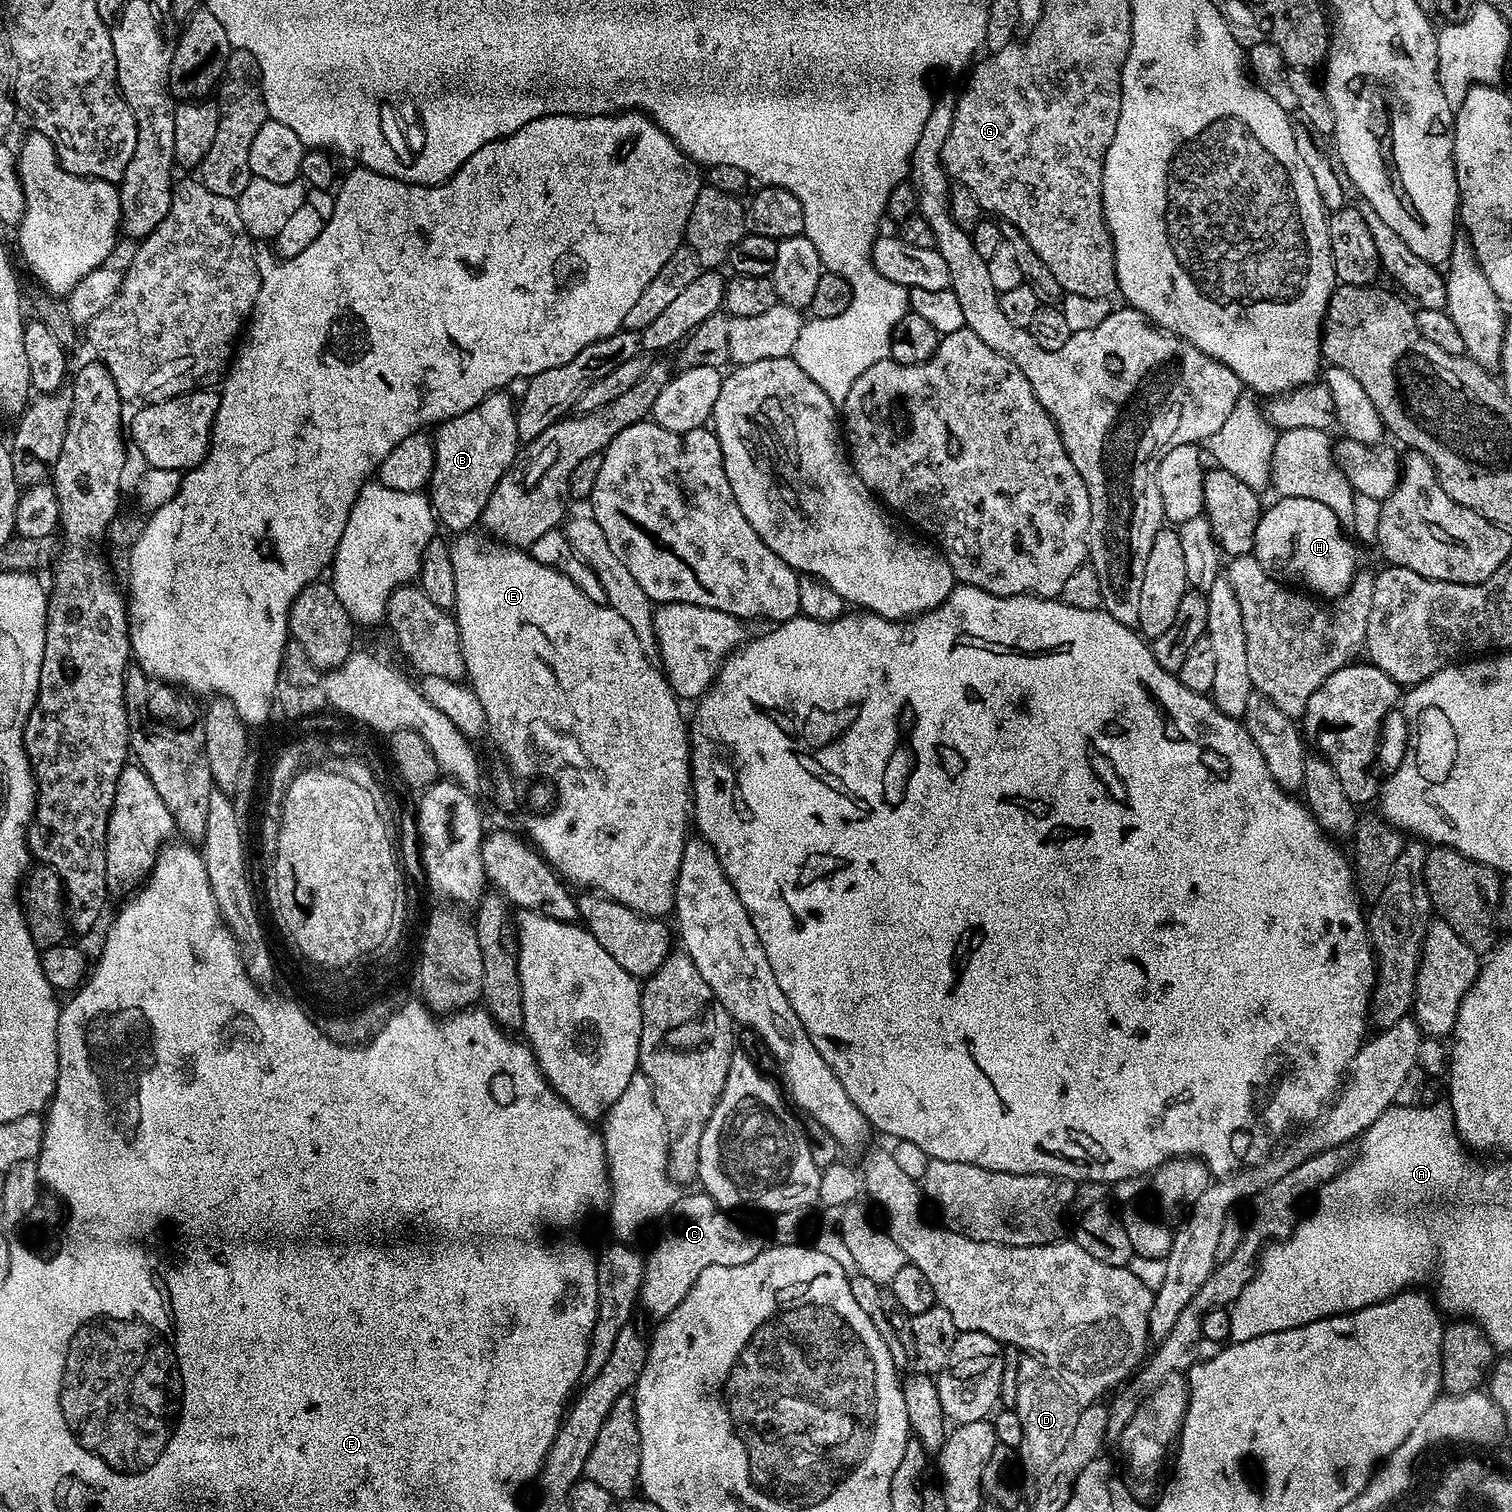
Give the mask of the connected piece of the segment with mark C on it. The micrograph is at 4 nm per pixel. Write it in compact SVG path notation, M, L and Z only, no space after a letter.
M695 1190L689 1194L681 1195L672 1211L666 1217L668 1225L664 1228L664 1233L656 1240L656 1245L652 1248L652 1253L647 1253L644 1261L644 1277L640 1286L640 1296L638 1299L639 1307L645 1308L650 1315L655 1318L669 1316L686 1298L690 1286L706 1270L706 1266L742 1266L742 1262L750 1262L750 1258L758 1258L758 1254L763 1252L766 1247L766 1241L755 1232L748 1224L743 1224L740 1220L735 1220L731 1211L720 1208L702 1190Z

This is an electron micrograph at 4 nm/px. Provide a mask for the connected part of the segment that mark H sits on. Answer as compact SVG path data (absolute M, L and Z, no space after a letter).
M1286 496L1279 497L1276 502L1277 504L1272 504L1269 508L1267 505L1261 511L1258 534L1254 536L1254 555L1262 566L1262 570L1266 570L1266 574L1270 574L1275 580L1281 581L1285 585L1299 586L1320 598L1343 596L1345 590L1352 585L1352 580L1355 579L1358 571L1357 545L1350 539L1346 528L1340 524L1338 518L1334 516L1334 512L1321 502L1314 502L1309 498Z

